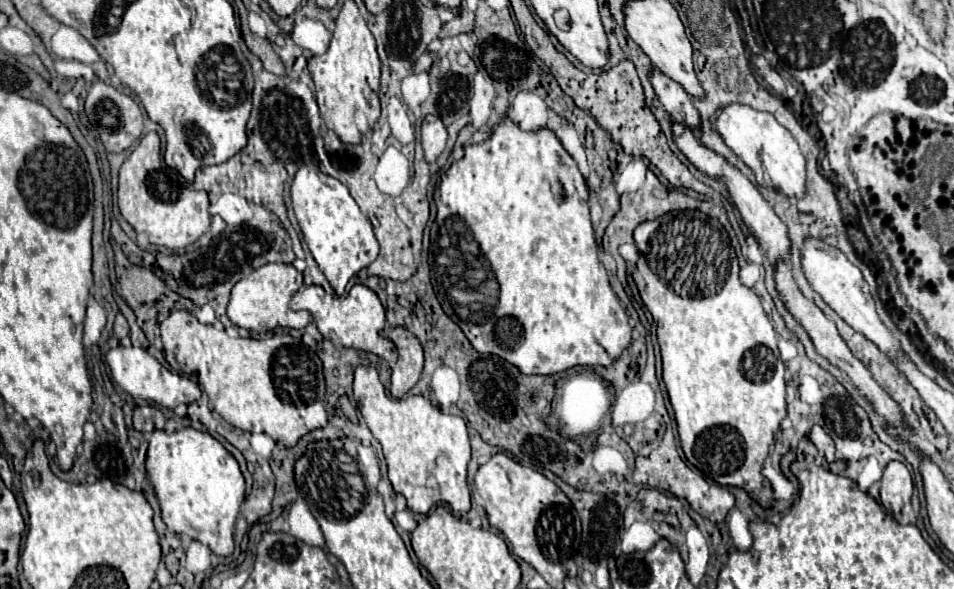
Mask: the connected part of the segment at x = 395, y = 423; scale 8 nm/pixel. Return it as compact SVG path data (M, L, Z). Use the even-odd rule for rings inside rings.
M372 366L356 368L354 398L372 436L382 444L394 490L408 500L412 512L426 514L434 504L448 504L456 512L470 510L470 490L466 486L470 438L464 418L442 414L424 396L388 398Z

